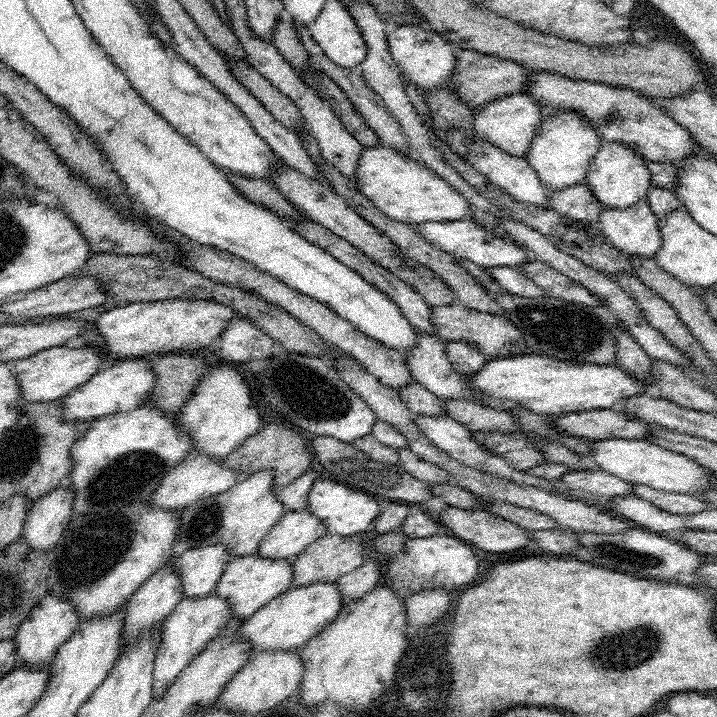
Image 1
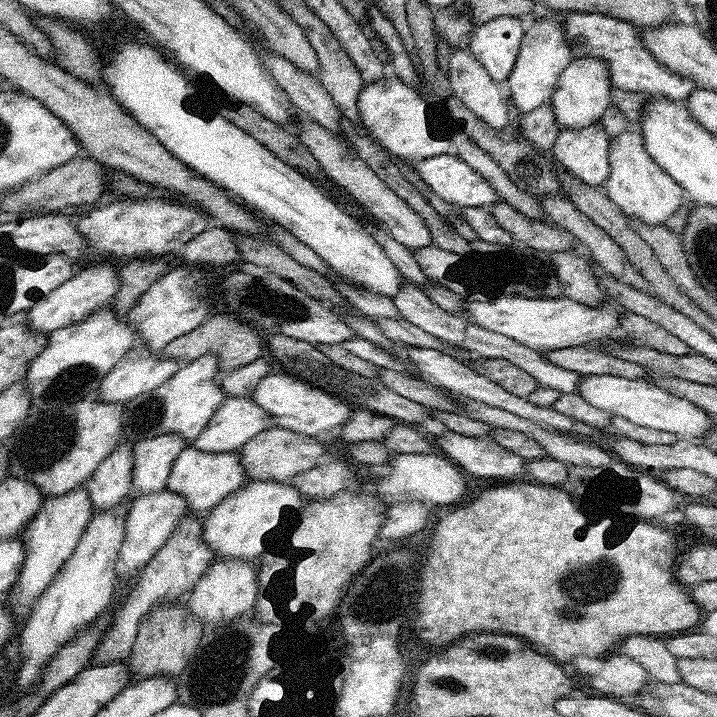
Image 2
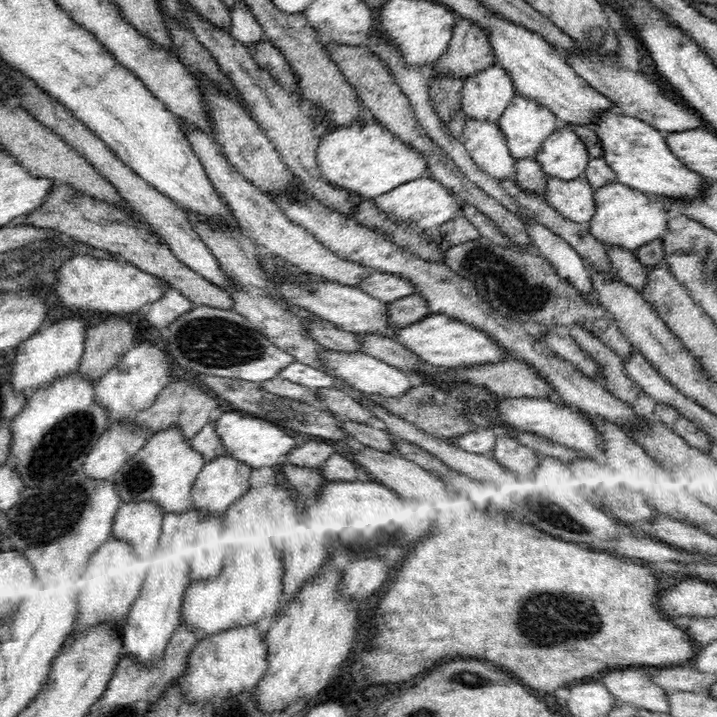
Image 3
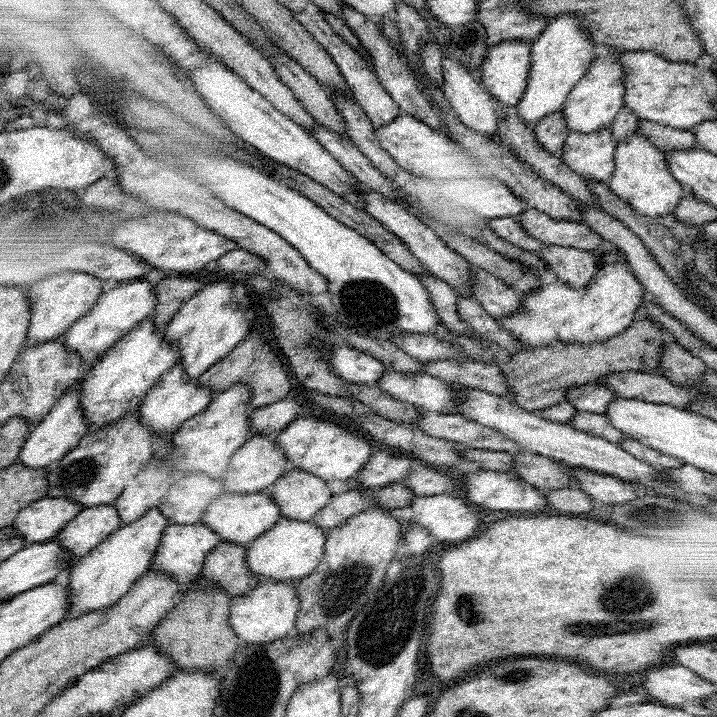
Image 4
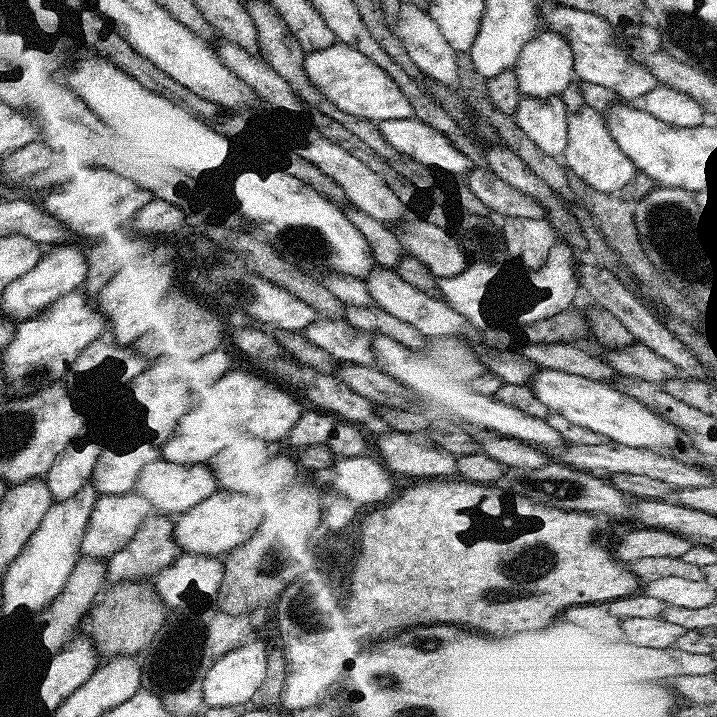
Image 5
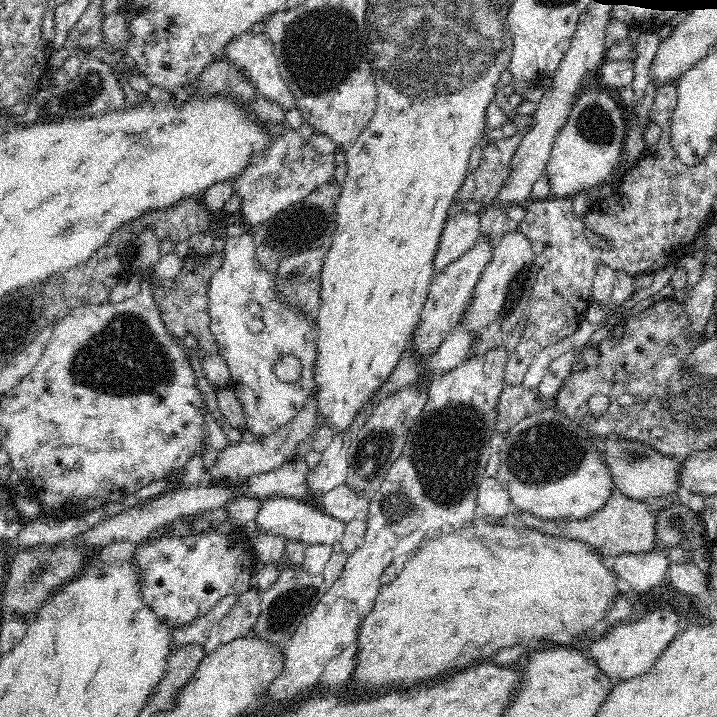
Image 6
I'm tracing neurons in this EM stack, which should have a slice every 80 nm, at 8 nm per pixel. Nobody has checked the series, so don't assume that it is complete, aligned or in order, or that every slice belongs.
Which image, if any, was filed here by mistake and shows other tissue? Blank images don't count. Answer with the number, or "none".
6

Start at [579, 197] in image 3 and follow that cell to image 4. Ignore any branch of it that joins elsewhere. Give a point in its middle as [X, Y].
[593, 154]

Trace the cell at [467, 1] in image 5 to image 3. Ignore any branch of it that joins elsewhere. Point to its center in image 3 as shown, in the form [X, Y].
[486, 96]

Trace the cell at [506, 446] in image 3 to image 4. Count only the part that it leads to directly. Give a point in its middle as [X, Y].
[601, 424]

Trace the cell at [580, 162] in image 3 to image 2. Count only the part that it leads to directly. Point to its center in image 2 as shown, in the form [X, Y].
[584, 92]

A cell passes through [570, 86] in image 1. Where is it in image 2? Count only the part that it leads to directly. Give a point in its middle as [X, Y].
[634, 71]

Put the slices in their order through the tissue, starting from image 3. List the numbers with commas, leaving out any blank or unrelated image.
3, 1, 2, 5, 4

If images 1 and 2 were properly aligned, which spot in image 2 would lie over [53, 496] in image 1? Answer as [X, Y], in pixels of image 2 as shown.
[0, 406]

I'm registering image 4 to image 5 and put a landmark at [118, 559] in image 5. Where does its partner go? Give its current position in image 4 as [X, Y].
[179, 591]

